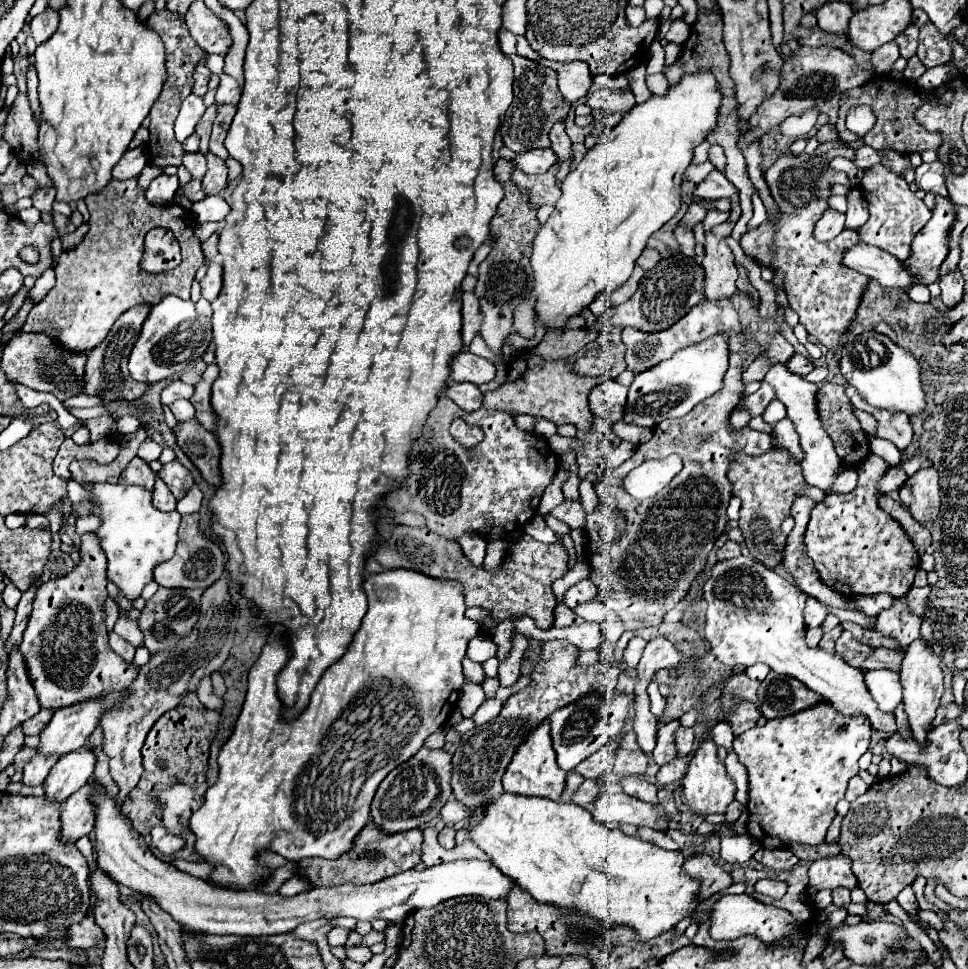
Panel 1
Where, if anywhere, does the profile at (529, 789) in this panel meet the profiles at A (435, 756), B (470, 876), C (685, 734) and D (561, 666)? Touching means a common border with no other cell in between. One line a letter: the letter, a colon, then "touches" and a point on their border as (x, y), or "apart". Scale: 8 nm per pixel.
A: apart
B: apart
C: apart
D: touches (515, 751)

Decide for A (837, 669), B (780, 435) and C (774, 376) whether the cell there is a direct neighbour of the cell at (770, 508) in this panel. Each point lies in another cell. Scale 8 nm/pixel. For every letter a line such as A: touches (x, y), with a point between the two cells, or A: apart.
A: touches (761, 562)
B: touches (788, 451)
C: touches (807, 481)

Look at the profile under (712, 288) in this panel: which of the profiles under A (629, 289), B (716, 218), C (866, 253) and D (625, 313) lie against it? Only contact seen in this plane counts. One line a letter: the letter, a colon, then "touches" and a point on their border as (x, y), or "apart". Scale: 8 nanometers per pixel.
A: apart
B: touches (717, 225)
C: apart
D: touches (703, 279)

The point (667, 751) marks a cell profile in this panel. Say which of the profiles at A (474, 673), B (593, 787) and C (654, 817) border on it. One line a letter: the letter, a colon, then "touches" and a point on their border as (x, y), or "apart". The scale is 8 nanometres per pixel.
A: apart
B: apart
C: apart

